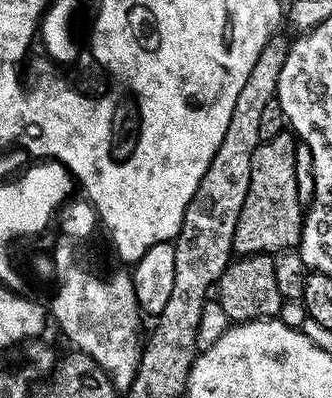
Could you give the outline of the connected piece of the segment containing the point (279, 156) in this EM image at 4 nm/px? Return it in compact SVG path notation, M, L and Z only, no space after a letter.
M289 130L259 143L252 153L252 181L248 181L248 197L244 197L244 209L240 209L240 221L236 221L233 254L269 255L297 248L302 239L303 204L298 202L296 189L296 139Z

